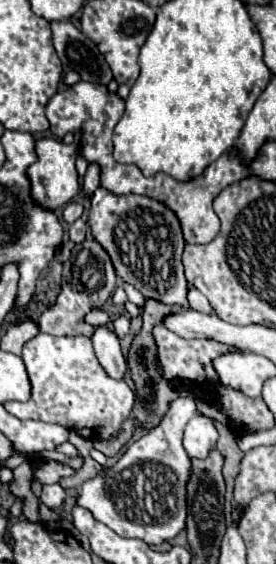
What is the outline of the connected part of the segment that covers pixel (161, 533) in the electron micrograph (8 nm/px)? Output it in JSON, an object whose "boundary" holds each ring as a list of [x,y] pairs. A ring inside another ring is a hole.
{"boundary":[[[179,396],[173,400],[163,420],[145,436],[131,442],[115,466],[83,482],[77,494],[77,506],[87,508],[95,520],[109,526],[123,538],[139,538],[149,546],[159,546],[167,540],[173,540],[185,530],[191,458],[187,456],[181,440],[185,424],[195,414],[197,404],[193,398]]]}

